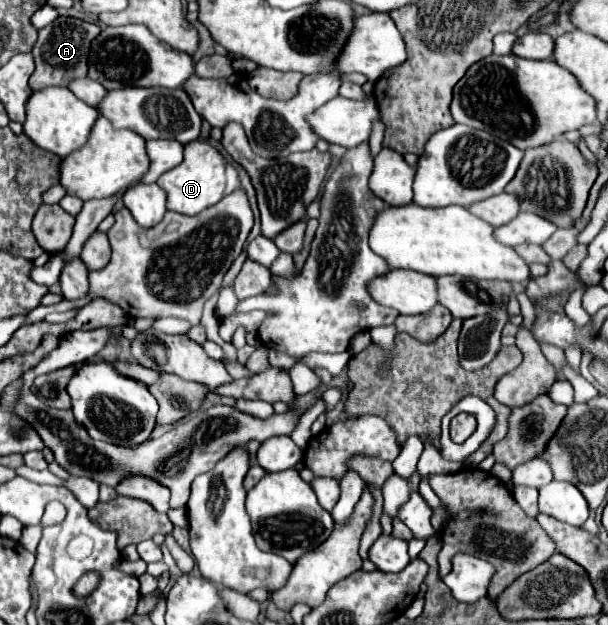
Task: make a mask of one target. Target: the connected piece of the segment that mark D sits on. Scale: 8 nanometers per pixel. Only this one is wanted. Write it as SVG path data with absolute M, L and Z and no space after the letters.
M196 139L194 143L184 145L184 161L172 171L160 175L158 185L168 193L168 211L198 215L206 207L212 207L226 195L230 195L230 191L238 189L240 181L236 169L222 157L220 151L216 151L210 143Z

